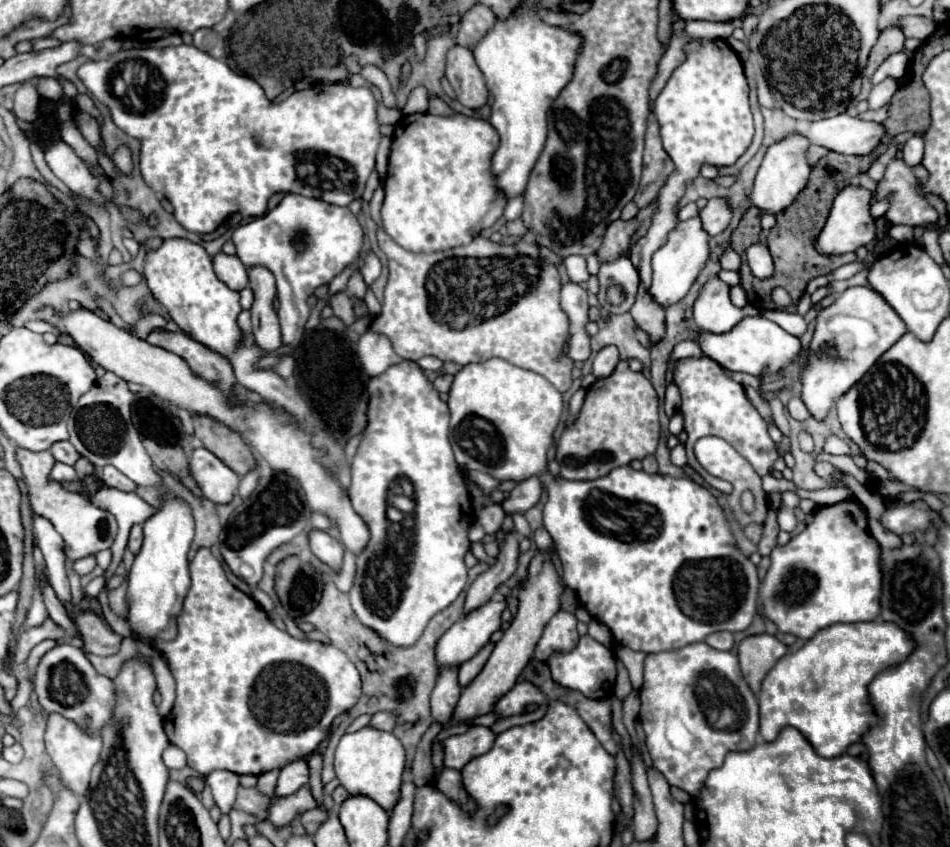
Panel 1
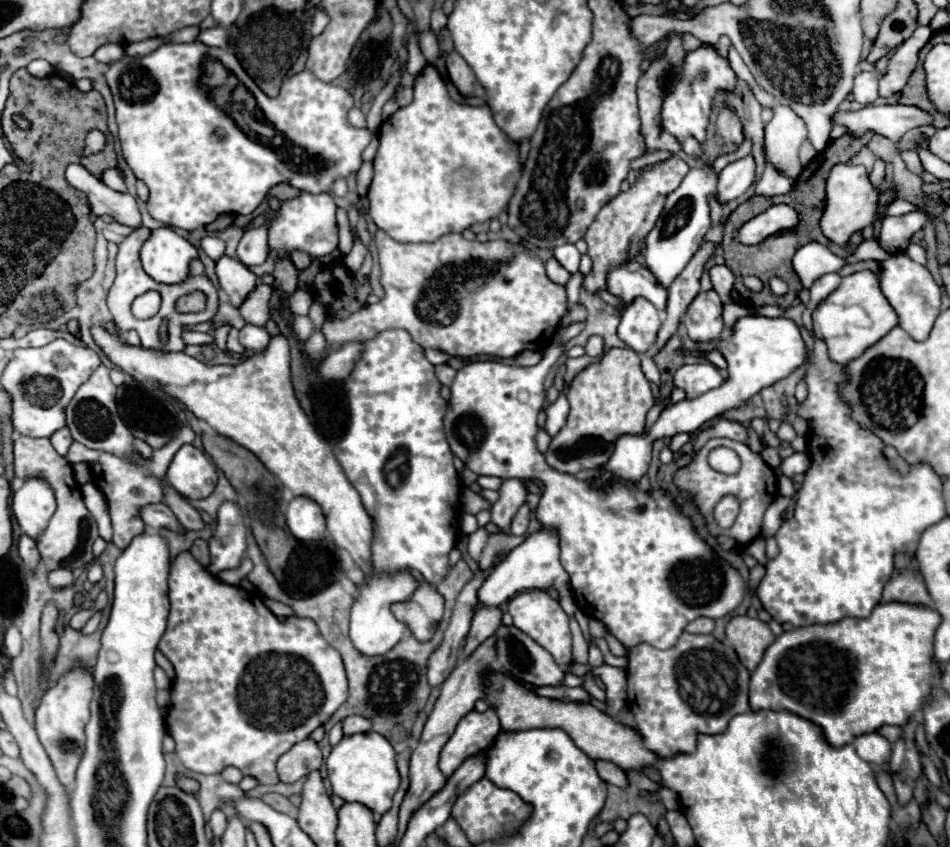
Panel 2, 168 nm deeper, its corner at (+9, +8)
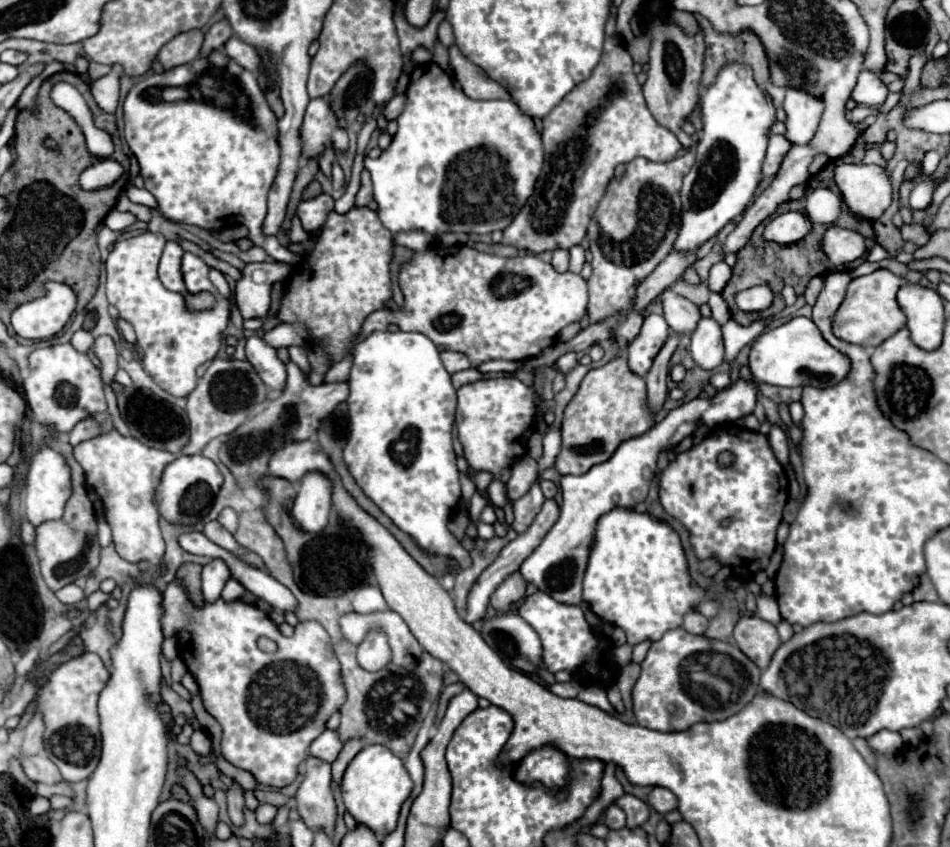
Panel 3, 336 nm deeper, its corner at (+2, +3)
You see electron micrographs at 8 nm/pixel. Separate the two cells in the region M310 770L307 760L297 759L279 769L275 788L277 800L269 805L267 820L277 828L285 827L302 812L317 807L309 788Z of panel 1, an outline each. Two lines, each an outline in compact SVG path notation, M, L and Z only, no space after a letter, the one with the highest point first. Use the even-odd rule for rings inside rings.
M297 759L279 769L275 797L290 796L300 788L309 785L310 770L307 760Z
M306 785L295 794L277 797L277 800L269 805L266 815L267 820L279 829L289 825L302 812L317 807L317 801L312 796L311 788Z

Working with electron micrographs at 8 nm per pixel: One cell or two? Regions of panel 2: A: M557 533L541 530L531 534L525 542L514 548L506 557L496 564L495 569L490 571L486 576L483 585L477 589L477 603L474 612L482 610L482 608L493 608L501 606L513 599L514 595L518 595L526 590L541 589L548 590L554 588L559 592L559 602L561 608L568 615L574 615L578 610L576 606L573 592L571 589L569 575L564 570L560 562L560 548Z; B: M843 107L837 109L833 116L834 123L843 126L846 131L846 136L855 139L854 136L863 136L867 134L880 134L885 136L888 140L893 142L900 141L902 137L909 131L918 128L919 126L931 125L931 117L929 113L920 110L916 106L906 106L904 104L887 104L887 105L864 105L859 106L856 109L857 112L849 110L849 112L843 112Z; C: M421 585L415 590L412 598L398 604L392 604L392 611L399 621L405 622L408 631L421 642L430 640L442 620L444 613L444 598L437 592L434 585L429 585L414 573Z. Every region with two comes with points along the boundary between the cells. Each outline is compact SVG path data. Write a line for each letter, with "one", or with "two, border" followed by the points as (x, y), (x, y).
A: one
B: one
C: one

